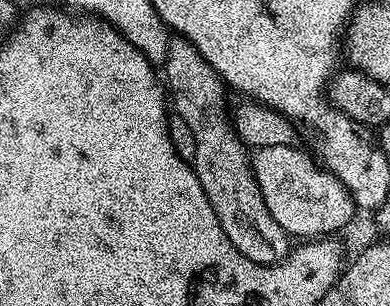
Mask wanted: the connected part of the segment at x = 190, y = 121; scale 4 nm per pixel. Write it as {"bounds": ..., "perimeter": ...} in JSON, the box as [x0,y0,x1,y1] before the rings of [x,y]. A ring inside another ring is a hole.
{"bounds":[165,35,293,264],"perimeter":[[[178,35],[172,36],[167,42],[166,69],[165,85],[169,90],[174,116],[183,120],[193,142],[193,149],[195,145],[193,168],[201,183],[201,191],[205,191],[213,211],[217,211],[221,231],[225,231],[229,243],[233,243],[233,247],[237,247],[241,255],[253,259],[253,263],[279,264],[290,254],[293,245],[281,223],[277,223],[277,219],[269,215],[265,199],[261,199],[261,187],[257,187],[257,179],[251,170],[251,153],[236,135],[229,116],[227,86],[201,55],[201,51],[197,51],[193,43]]]}

